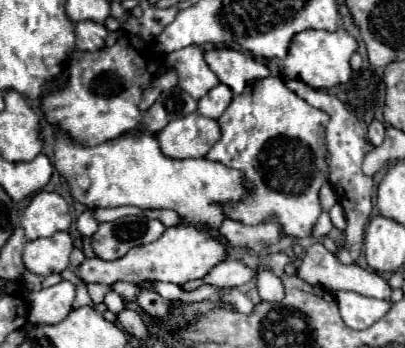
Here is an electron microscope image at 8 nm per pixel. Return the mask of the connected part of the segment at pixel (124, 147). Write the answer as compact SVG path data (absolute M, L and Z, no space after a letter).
M56 130L54 168L66 178L72 198L86 208L136 206L142 210L174 210L180 214L182 224L198 224L208 230L218 230L226 218L220 212L220 204L238 204L248 192L240 172L208 158L172 160L160 152L156 136L138 130L92 148L74 146L66 134Z

